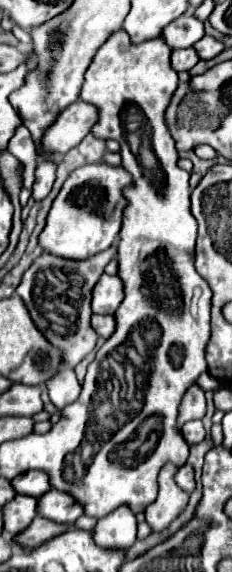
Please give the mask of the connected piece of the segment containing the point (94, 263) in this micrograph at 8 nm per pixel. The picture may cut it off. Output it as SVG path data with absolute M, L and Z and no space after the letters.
M108 248L84 262L70 262L66 258L56 258L48 252L36 258L36 262L24 272L16 294L24 300L28 312L32 314L38 330L48 338L50 344L62 348L62 360L68 366L76 366L84 356L88 356L98 340L98 334L90 326L92 316L92 288L104 274L106 264L114 258L116 248Z

